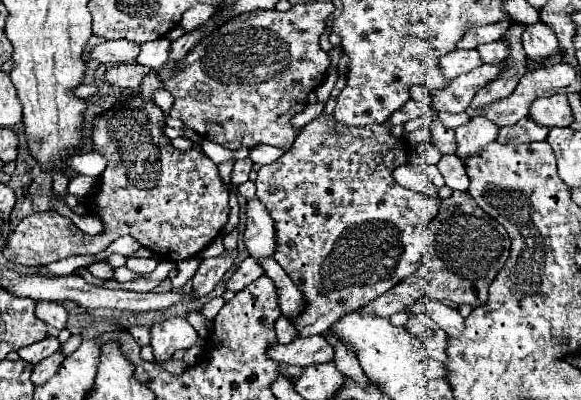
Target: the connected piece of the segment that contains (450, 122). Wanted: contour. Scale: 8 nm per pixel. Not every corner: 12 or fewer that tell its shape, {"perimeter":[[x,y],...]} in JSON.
{"perimeter":[[437,113],[437,117],[449,129],[471,119],[469,113]]}

